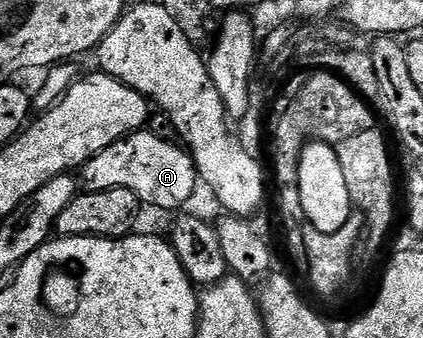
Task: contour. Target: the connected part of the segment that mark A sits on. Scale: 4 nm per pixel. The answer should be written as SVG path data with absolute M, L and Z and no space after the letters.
M149 130L135 133L135 140L136 156L105 155L103 158L89 160L82 169L83 187L89 192L105 192L115 188L130 190L139 196L141 204L158 206L164 214L190 203L198 185L196 163L192 160L191 152L179 143L156 137Z

